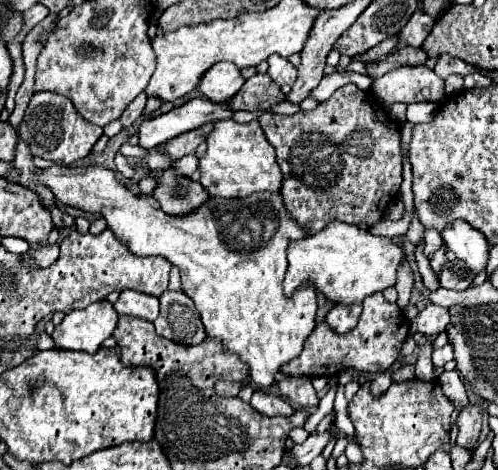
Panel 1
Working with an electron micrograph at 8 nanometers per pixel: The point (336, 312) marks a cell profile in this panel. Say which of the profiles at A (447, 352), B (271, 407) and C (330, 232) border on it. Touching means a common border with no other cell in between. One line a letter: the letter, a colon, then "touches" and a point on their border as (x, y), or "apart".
A: apart
B: apart
C: touches (347, 305)

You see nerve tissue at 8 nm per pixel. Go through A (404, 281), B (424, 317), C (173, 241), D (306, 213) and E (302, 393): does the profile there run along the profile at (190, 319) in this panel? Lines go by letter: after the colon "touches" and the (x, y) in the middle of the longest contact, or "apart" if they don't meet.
A: apart
B: apart
C: touches (197, 311)
D: apart
E: apart

